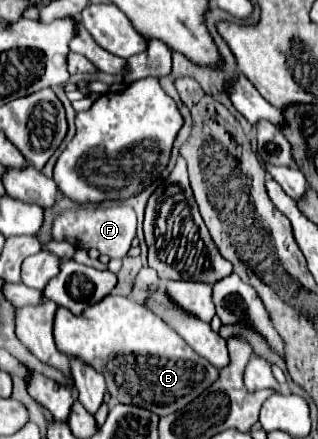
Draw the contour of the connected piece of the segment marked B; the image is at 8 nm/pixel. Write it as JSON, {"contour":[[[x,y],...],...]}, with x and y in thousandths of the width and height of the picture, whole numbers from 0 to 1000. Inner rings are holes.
{"contour":[[[336,670],[248,720],[179,702],[167,765],[186,802],[248,815],[324,852],[355,911],[462,929],[500,948],[569,934],[689,861],[689,843],[626,815],[494,715],[393,674]]]}

